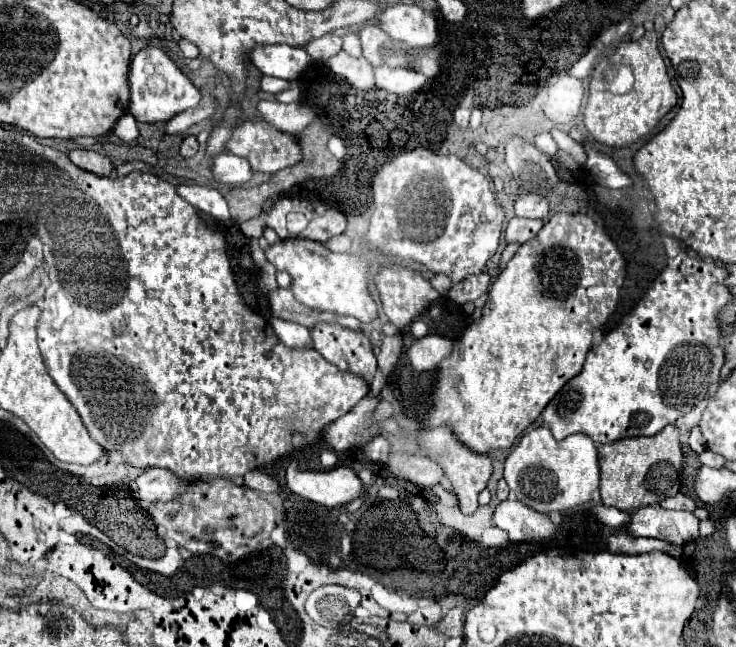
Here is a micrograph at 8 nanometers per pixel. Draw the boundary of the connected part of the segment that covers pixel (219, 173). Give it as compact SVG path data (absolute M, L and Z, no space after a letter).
M220 153L212 157L210 169L212 169L214 181L224 185L244 185L252 177L252 171L246 159L238 159L236 155L230 155L230 153Z

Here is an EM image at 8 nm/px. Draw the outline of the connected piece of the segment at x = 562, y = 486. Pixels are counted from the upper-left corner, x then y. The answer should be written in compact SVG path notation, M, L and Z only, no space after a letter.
M546 427L532 429L506 457L504 479L516 499L534 511L552 513L572 509L576 505L588 503L592 493L599 489L600 467L596 445L582 433L556 441Z

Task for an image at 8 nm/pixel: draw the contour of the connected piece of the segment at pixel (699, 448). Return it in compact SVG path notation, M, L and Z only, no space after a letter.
M698 427L692 429L690 439L688 439L688 445L690 445L690 449L696 451L696 453L702 453L702 451L706 449L706 443L704 443L704 437L702 437L702 431L700 431Z

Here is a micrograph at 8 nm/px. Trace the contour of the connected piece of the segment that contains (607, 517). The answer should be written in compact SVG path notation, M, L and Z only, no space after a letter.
M602 504L593 507L591 511L601 523L613 528L621 526L622 523L627 524L631 518L629 513L622 512L613 507L606 507Z

